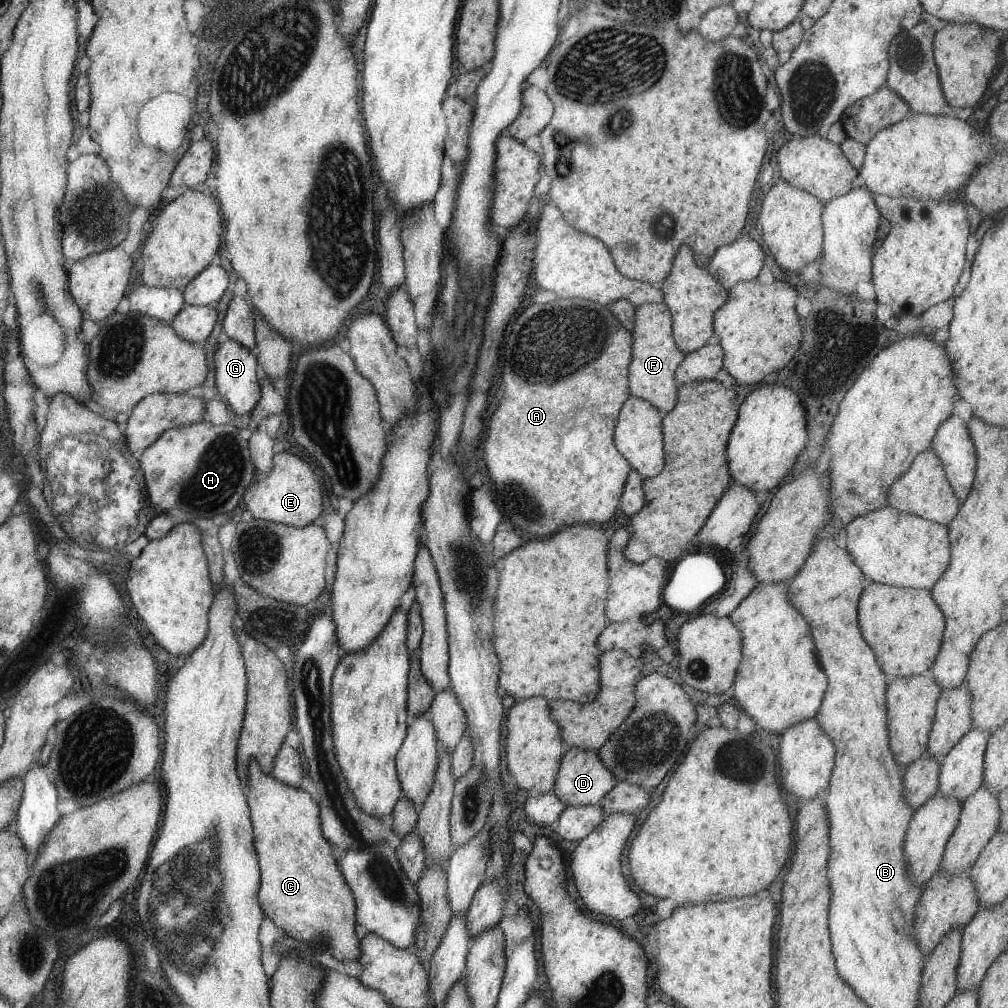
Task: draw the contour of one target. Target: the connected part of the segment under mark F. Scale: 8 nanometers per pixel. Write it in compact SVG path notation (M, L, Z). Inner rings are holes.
M620 299L607 306L615 319L632 333L632 358L629 366L629 391L632 397L650 402L652 406L670 412L677 403L680 385L675 372L686 356L677 346L673 337L673 320L666 304L648 303L635 307L626 299Z

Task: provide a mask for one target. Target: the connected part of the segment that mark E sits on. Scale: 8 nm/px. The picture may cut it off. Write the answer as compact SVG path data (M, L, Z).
M286 450L273 456L272 468L255 482L246 508L254 519L302 528L316 522L322 514L322 488L310 465Z

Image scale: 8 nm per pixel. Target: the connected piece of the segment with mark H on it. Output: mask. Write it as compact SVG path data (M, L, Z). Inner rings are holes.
M200 421L170 429L140 456L151 505L162 513L179 508L192 518L200 519L234 510L254 478L251 452L248 441L240 438L234 424L215 425ZM240 470L246 470L246 478L242 478Z

